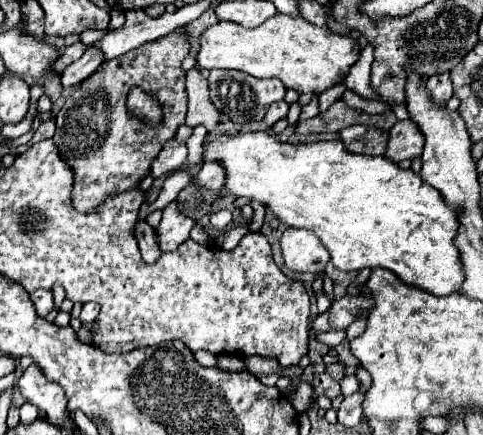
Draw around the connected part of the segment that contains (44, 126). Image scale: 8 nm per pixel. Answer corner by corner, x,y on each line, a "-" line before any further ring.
46,120
46,122
42,122
42,124
38,126
38,130
34,132
31,141
28,144
22,146
22,150
27,150
33,144
40,142
40,140
52,138
52,134
54,134
54,120

